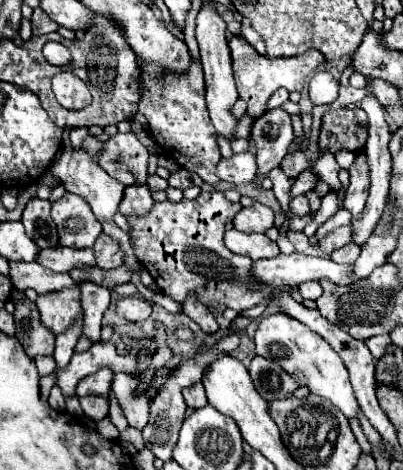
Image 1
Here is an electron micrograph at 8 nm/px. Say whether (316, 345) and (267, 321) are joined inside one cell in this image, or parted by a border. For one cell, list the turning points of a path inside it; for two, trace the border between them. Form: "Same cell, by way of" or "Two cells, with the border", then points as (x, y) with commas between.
Same cell, by way of (292, 333)

